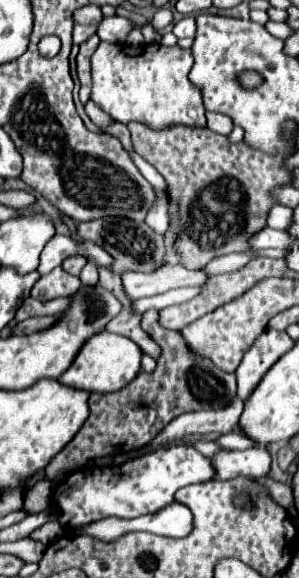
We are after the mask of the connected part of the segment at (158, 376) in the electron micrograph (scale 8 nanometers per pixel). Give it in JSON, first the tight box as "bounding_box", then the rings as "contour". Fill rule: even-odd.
{"bounding_box":[45,309,237,481],"contour":[[[155,309],[143,313],[143,329],[161,347],[155,371],[139,371],[137,379],[133,379],[133,383],[127,383],[119,391],[91,393],[87,421],[83,423],[81,431],[77,431],[77,435],[67,443],[67,447],[55,455],[53,463],[49,463],[49,467],[45,469],[45,479],[53,481],[55,475],[83,467],[93,459],[137,451],[181,413],[223,409],[237,397],[235,373],[225,373],[211,361],[195,357],[187,349],[179,331],[169,331],[159,325],[159,315]]]}

